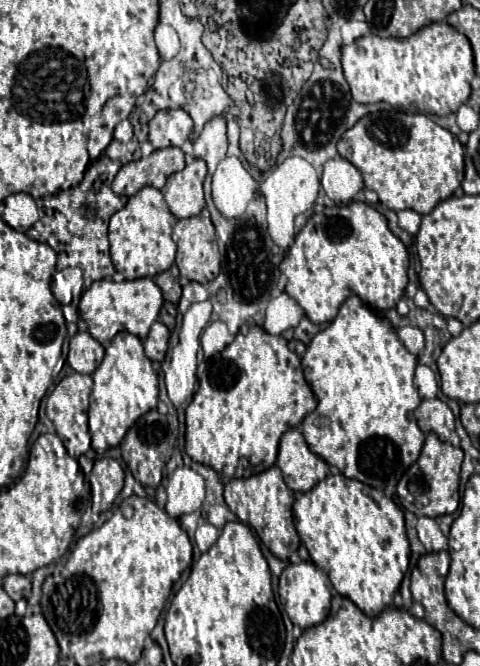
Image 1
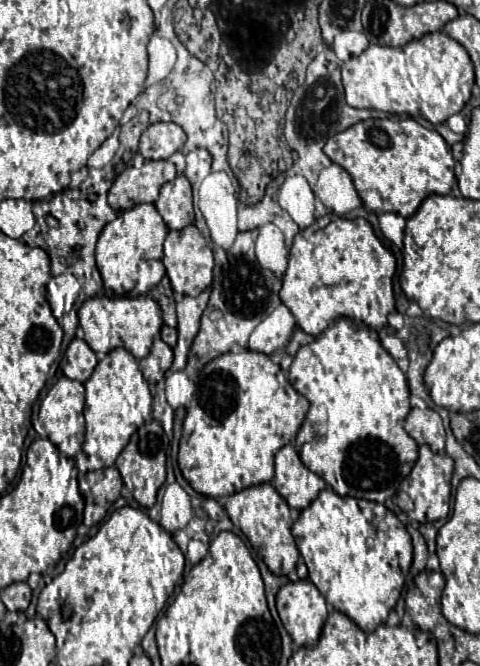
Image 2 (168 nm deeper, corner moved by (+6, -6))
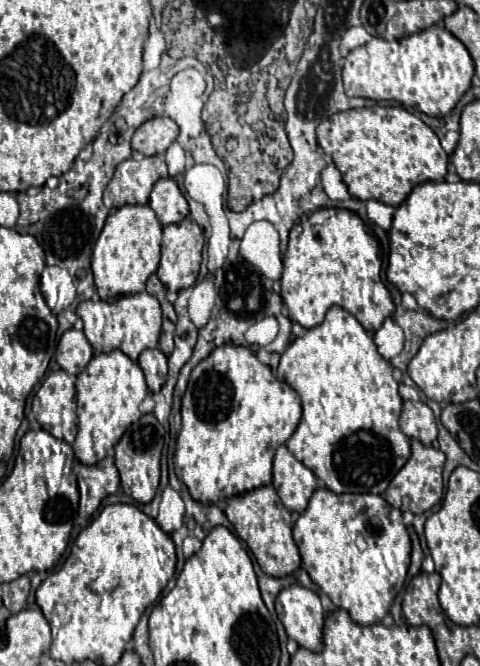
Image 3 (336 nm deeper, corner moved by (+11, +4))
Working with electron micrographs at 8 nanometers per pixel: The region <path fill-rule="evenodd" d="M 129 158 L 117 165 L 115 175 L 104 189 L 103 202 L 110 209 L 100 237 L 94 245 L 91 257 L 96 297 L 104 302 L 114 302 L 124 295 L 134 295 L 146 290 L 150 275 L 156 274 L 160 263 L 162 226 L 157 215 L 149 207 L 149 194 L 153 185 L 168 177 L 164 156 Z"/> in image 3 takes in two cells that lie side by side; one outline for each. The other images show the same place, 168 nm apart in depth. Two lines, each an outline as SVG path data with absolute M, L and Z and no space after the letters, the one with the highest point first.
M141 156L129 158L117 165L115 175L104 189L103 202L112 211L123 205L148 204L153 185L168 177L164 156Z
M149 204L123 205L108 215L91 257L96 297L114 302L124 295L146 290L150 275L156 274L160 263L162 226Z

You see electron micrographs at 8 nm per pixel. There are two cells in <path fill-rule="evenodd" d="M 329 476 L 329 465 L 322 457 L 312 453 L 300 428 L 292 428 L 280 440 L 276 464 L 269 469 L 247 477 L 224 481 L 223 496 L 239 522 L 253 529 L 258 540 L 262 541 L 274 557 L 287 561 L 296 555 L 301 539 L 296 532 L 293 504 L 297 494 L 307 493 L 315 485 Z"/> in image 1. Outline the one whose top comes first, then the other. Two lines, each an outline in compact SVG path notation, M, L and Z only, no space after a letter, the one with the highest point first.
M292 428L280 440L276 464L294 494L307 493L329 476L329 465L312 453L300 428Z
M277 465L246 479L224 481L223 496L230 511L238 516L239 522L244 522L252 528L258 540L268 547L274 557L287 561L292 559L290 553L296 555L296 550L301 544L293 515L296 494L284 482Z

